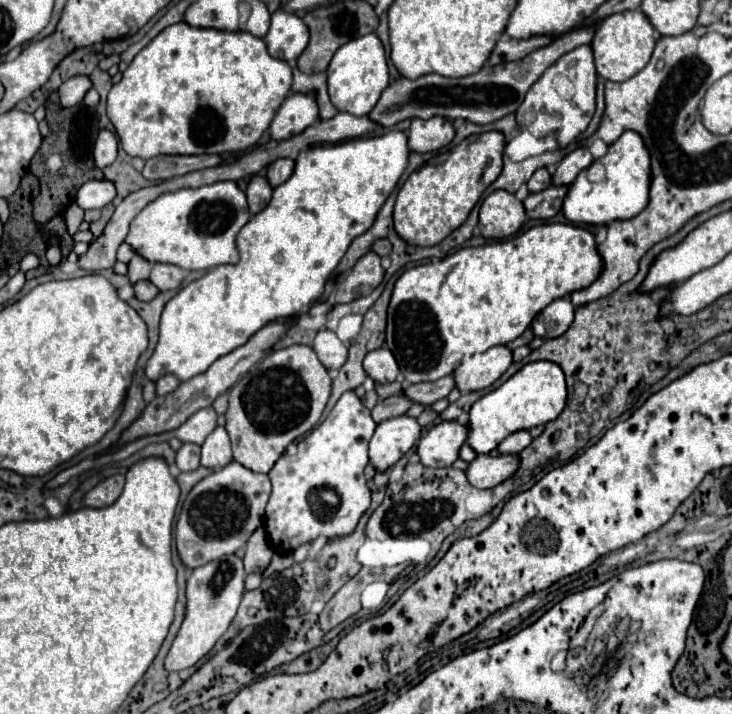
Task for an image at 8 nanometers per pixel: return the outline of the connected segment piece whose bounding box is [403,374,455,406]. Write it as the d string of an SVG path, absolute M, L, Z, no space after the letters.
M447 374L435 382L419 382L419 384L409 384L403 388L403 394L413 400L419 402L423 406L431 406L433 402L437 402L439 398L445 398L451 390L455 388L455 380L453 374Z

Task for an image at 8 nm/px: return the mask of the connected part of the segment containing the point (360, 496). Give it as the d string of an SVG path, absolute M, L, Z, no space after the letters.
M351 390L339 398L335 408L317 428L313 428L303 440L299 440L297 454L293 456L283 454L275 462L275 466L269 470L273 492L265 510L265 532L273 550L293 552L297 546L313 542L319 536L335 538L355 530L355 524L371 504L371 490L367 486L363 470L369 464L367 444L373 432L375 432L375 422L371 418L371 412L363 406L361 398Z

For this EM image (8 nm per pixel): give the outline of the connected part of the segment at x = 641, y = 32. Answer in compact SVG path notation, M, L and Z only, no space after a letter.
M625 10L619 14L607 16L597 26L591 48L595 54L597 74L603 76L605 80L623 82L635 76L639 70L643 70L645 64L649 62L655 48L655 30L641 10Z

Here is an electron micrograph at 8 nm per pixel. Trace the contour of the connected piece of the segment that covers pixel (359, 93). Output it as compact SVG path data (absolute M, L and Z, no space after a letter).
M367 34L343 44L329 62L327 84L331 102L339 112L349 112L353 116L367 116L367 112L371 112L371 108L377 104L383 88L389 84L387 58L377 34Z

